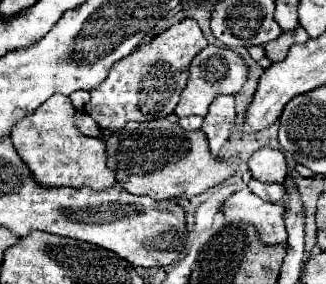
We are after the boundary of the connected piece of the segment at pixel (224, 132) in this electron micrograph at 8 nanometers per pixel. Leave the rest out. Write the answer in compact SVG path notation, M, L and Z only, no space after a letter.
M219 96L209 106L209 114L203 118L203 132L209 140L209 150L217 156L219 148L229 140L235 126L235 100L233 96Z

